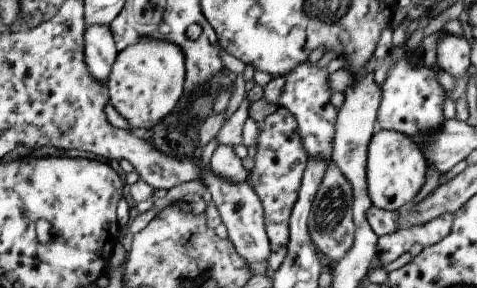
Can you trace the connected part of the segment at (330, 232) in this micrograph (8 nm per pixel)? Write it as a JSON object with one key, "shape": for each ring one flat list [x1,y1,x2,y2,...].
{"shape":[[331,161,319,185,317,195,313,199,311,216,308,220,308,229,317,250,319,252,322,251,330,260,336,261,336,263,349,252,351,245,354,243,353,203,354,194,352,186]]}

